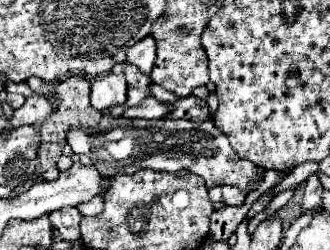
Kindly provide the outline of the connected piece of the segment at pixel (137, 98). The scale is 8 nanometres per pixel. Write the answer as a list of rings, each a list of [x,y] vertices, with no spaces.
[[[125,64],[125,76],[127,76],[127,86],[129,86],[129,98],[127,106],[137,106],[141,100],[149,96],[149,86],[151,78],[139,72],[133,64]]]

